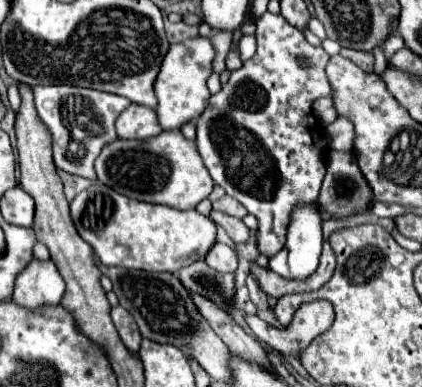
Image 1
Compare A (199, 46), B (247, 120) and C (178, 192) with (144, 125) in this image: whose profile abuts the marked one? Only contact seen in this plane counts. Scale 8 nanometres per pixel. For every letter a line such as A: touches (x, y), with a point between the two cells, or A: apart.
A: touches (157, 120)
B: apart
C: touches (140, 139)

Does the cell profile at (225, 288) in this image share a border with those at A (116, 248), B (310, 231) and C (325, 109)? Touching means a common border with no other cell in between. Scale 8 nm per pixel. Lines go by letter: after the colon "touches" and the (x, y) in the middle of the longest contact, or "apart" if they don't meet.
A: touches (190, 264)
B: apart
C: apart

